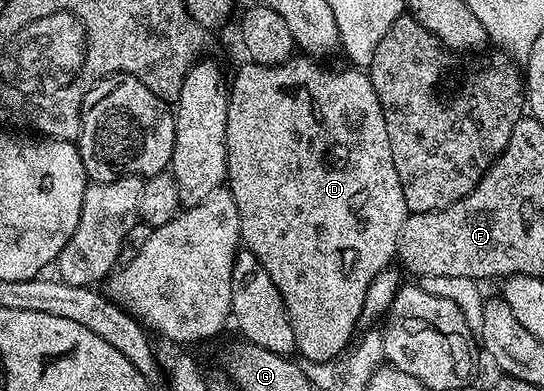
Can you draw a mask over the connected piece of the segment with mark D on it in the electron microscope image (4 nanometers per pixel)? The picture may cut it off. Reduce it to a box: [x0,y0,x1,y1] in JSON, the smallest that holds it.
[226,57,408,365]

